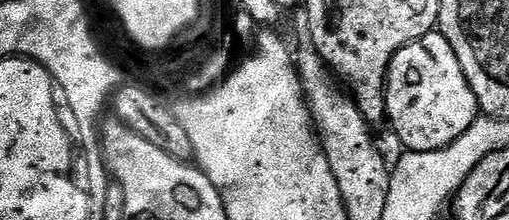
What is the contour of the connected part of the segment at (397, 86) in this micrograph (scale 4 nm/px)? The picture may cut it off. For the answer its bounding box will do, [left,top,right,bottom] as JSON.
[387,30,479,150]

